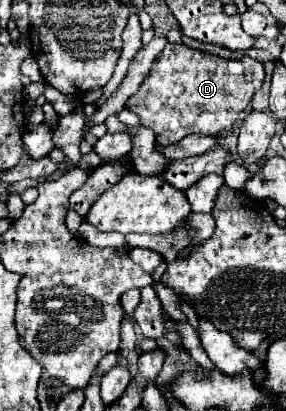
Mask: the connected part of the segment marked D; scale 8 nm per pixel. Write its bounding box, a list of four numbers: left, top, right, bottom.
[125,42,263,146]

